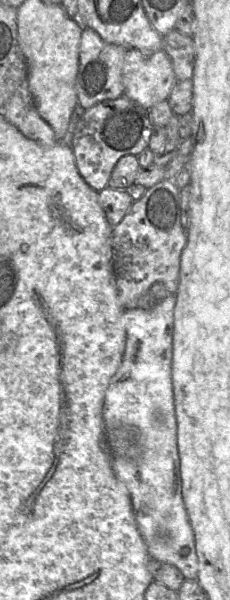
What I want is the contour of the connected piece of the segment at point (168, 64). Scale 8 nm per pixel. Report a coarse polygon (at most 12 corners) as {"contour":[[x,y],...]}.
{"contour":[[129,48],[124,96],[150,109],[176,77],[164,50]]}

